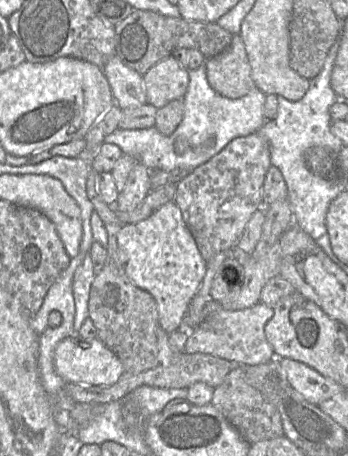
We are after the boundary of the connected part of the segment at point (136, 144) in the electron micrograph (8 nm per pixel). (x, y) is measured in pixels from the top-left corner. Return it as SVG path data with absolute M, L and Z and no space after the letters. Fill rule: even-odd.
M203 65L189 70L189 85L184 96L184 116L172 135L165 136L155 127L117 128L104 138L104 143L119 146L124 154L133 156L150 171L171 172L179 169L190 173L218 154L233 139L259 131L266 122L263 112L265 100L266 94L258 89L253 89L237 99L226 98L218 94L209 85ZM208 138L215 138L215 144L211 148L204 147Z

